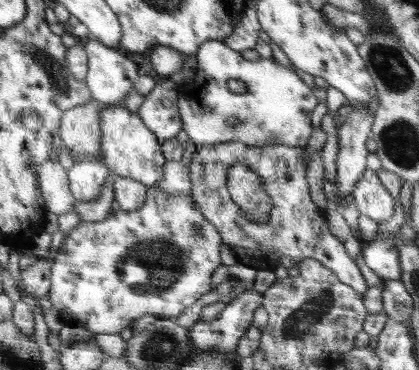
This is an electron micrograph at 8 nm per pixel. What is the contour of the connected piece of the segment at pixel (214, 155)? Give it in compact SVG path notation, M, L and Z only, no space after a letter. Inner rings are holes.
M232 142L230 144L214 144L211 147L200 148L200 150L196 150L192 154L192 160L190 160L189 174L191 188L190 194L188 195L192 202L196 204L196 208L202 213L202 216L212 226L216 227L216 230L220 233L222 242L226 246L232 247L232 250L234 250L238 257L238 263L255 268L257 271L274 271L281 259L287 256L294 262L303 258L314 259L323 263L326 268L329 268L340 282L350 286L358 294L364 296L364 292L368 290L368 285L360 272L360 267L346 253L346 249L344 249L344 245L342 245L340 239L338 240L334 234L330 233L326 218L327 214L323 210L318 209L318 206L311 200L310 190L306 181L306 169L302 166L300 153L302 153L300 147L290 148L290 146L284 146L284 144L250 148L249 146L244 146L244 144ZM236 165L246 166L260 178L262 190L266 192L266 196L272 202L272 211L270 211L266 223L256 224L250 222L250 220L246 219L246 215L242 213L240 207L232 201L232 197L230 197L227 188L228 168Z

